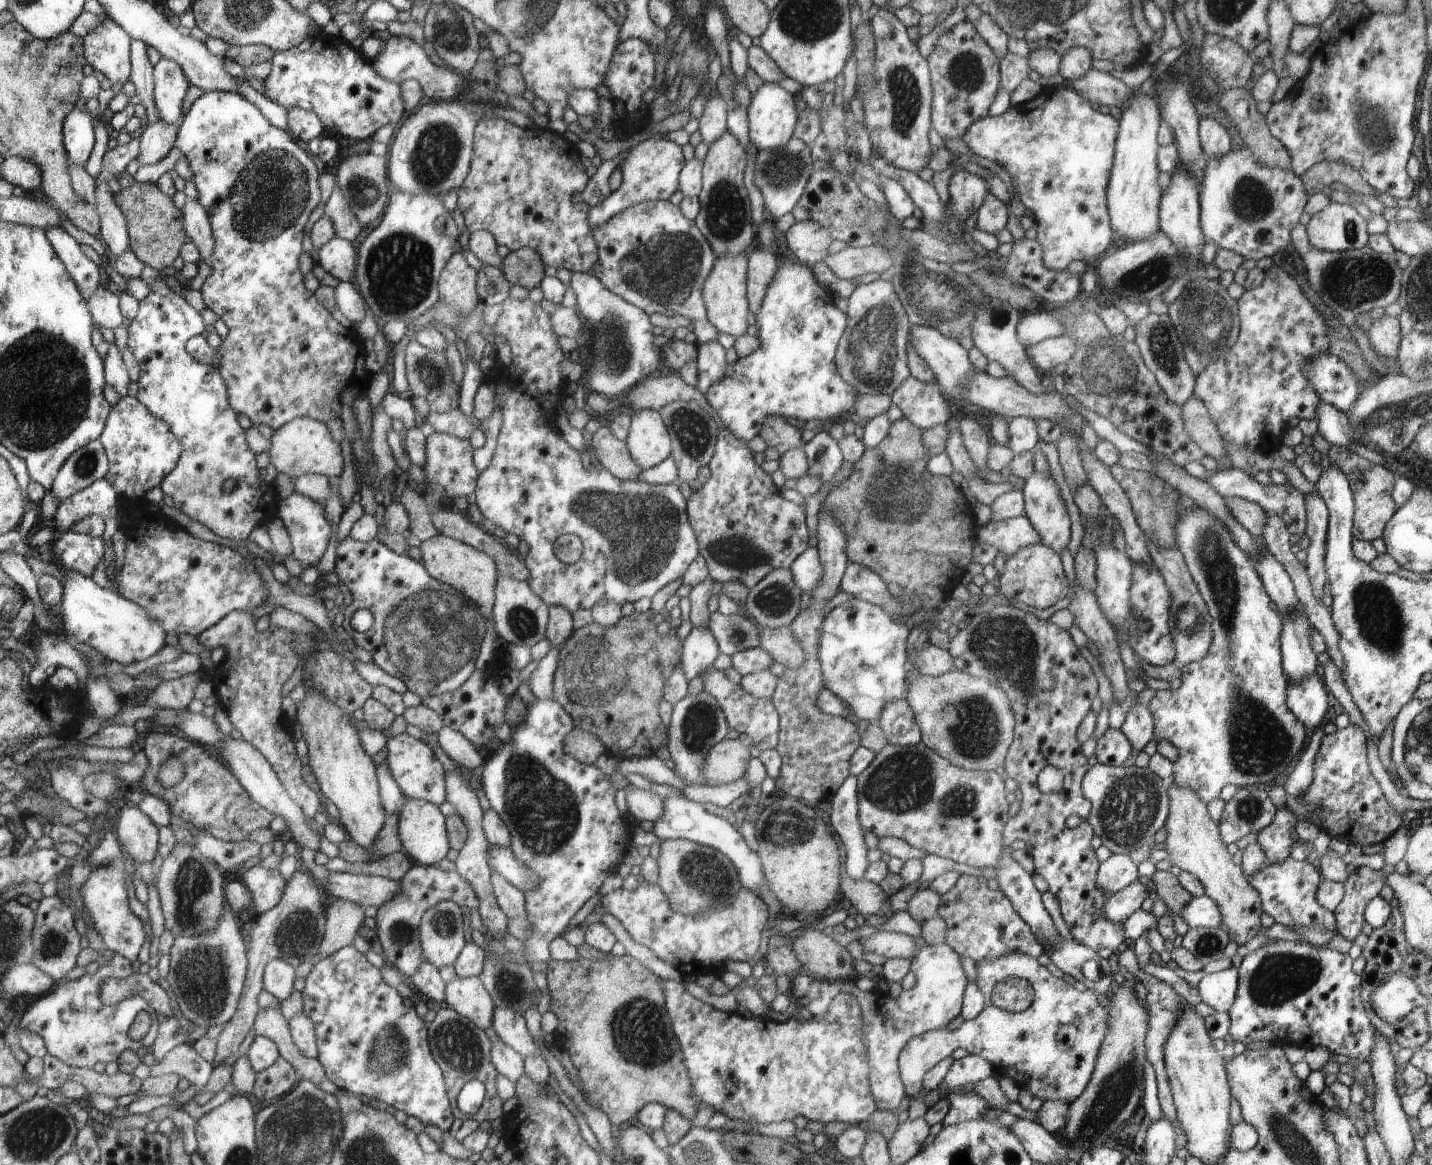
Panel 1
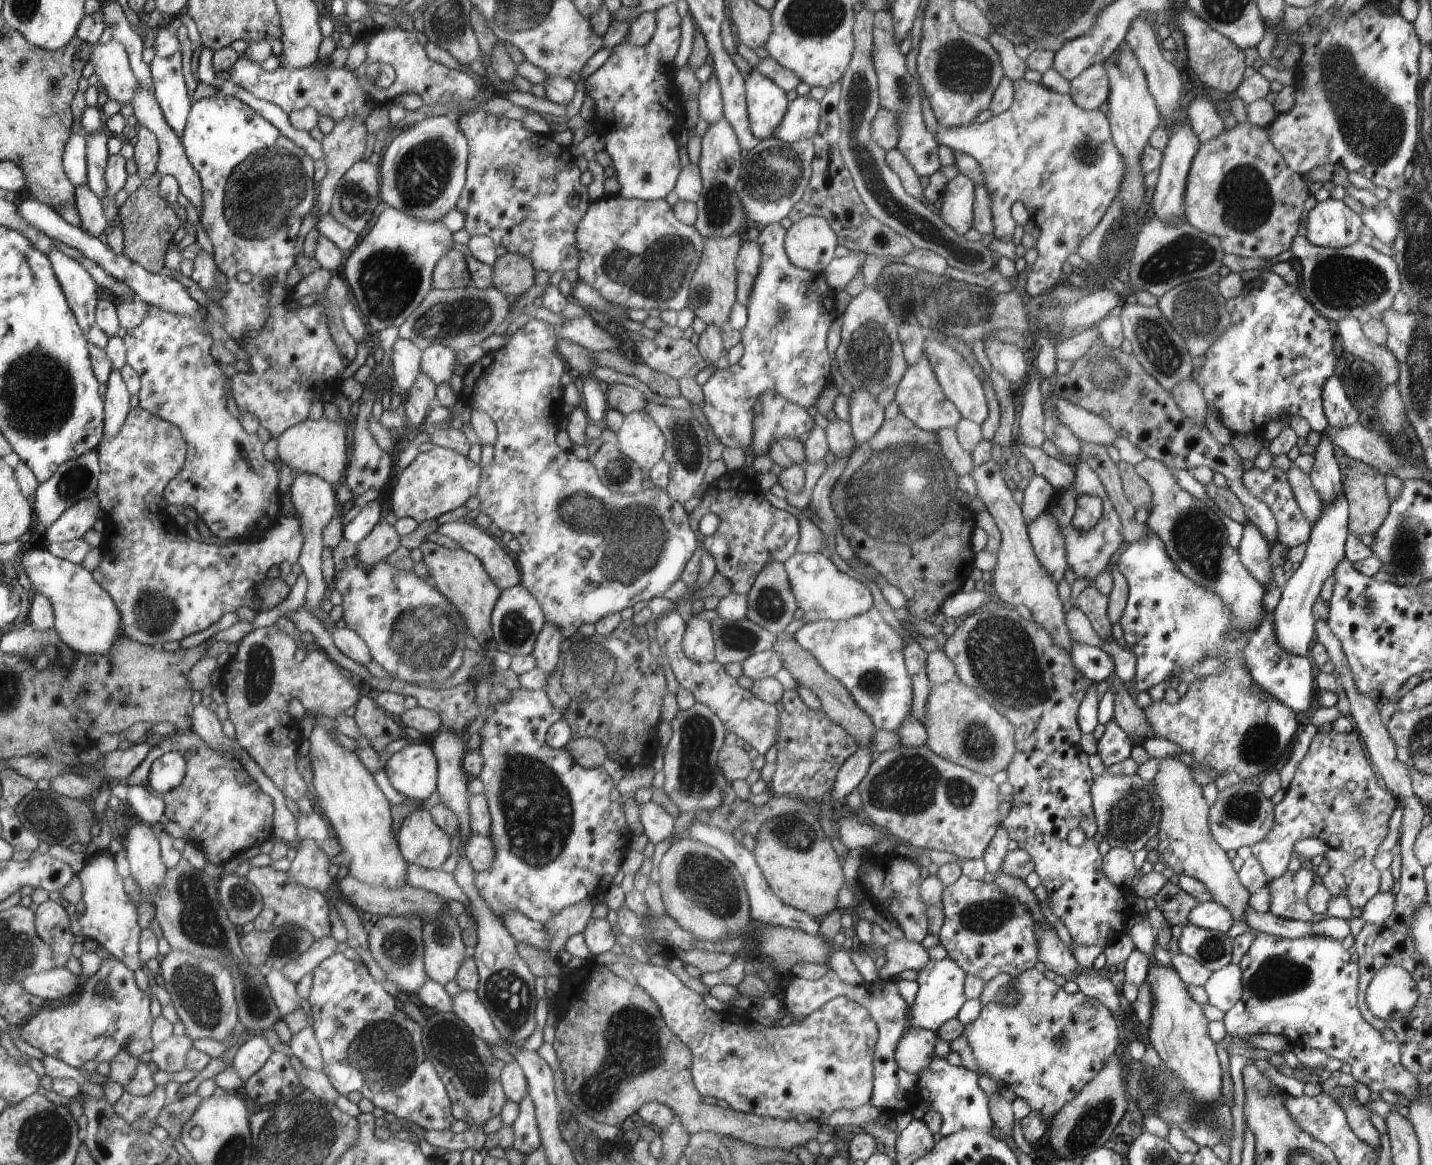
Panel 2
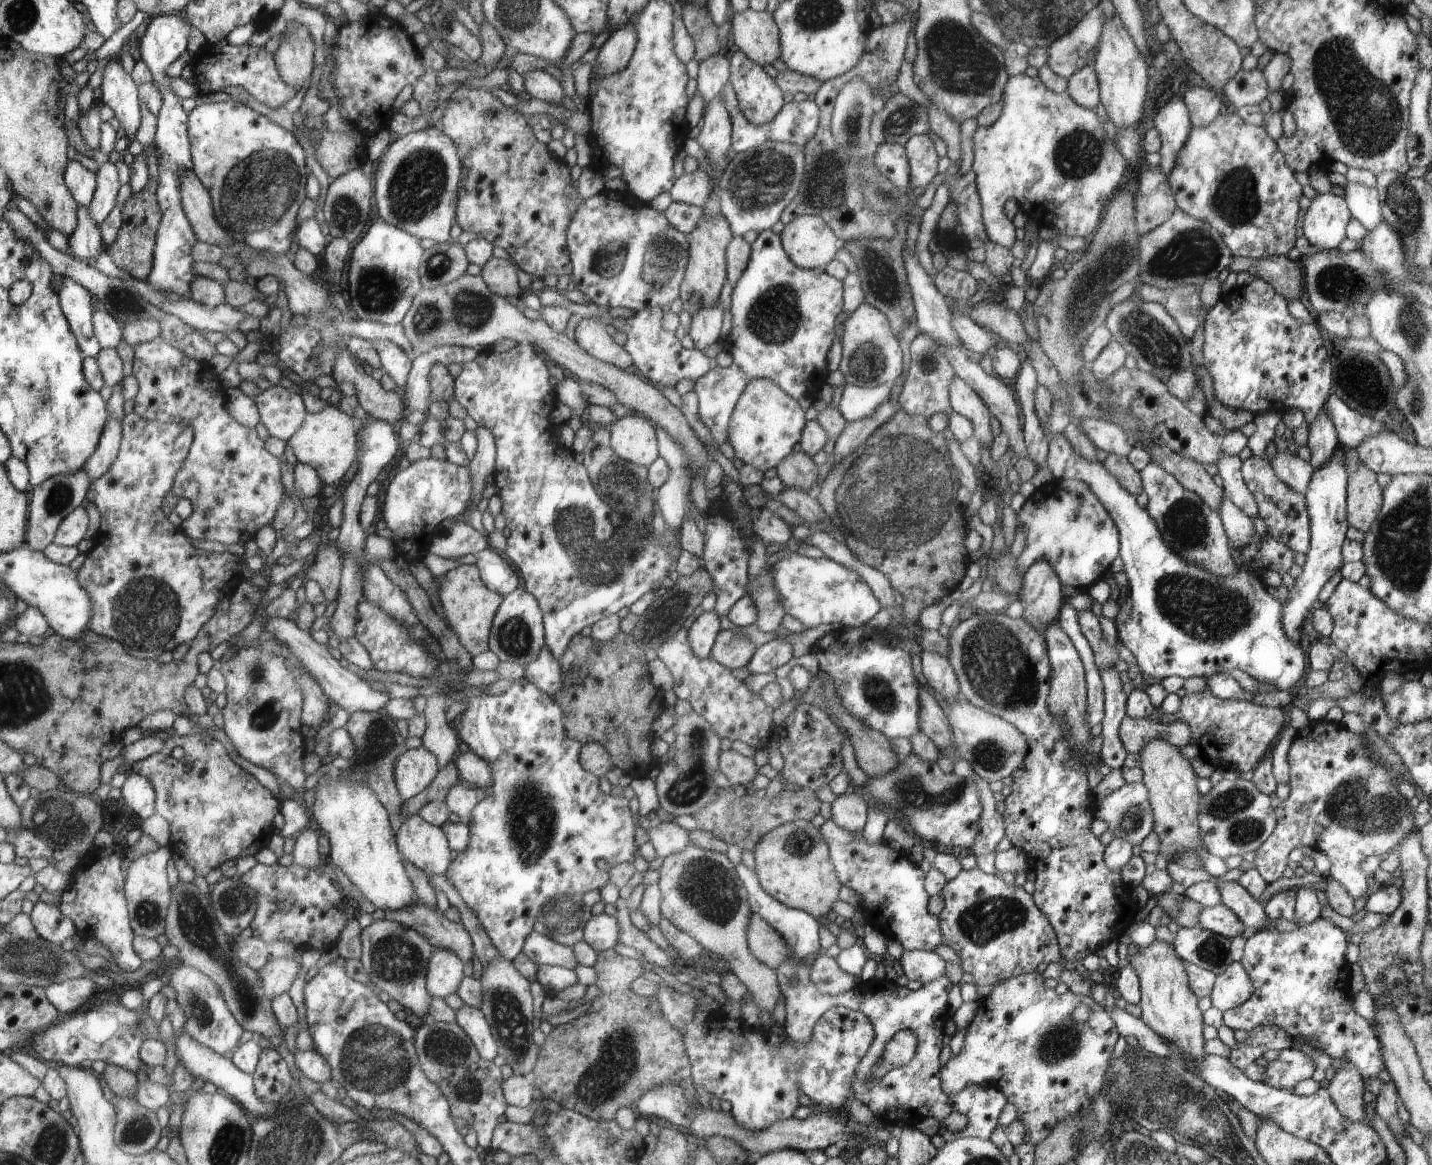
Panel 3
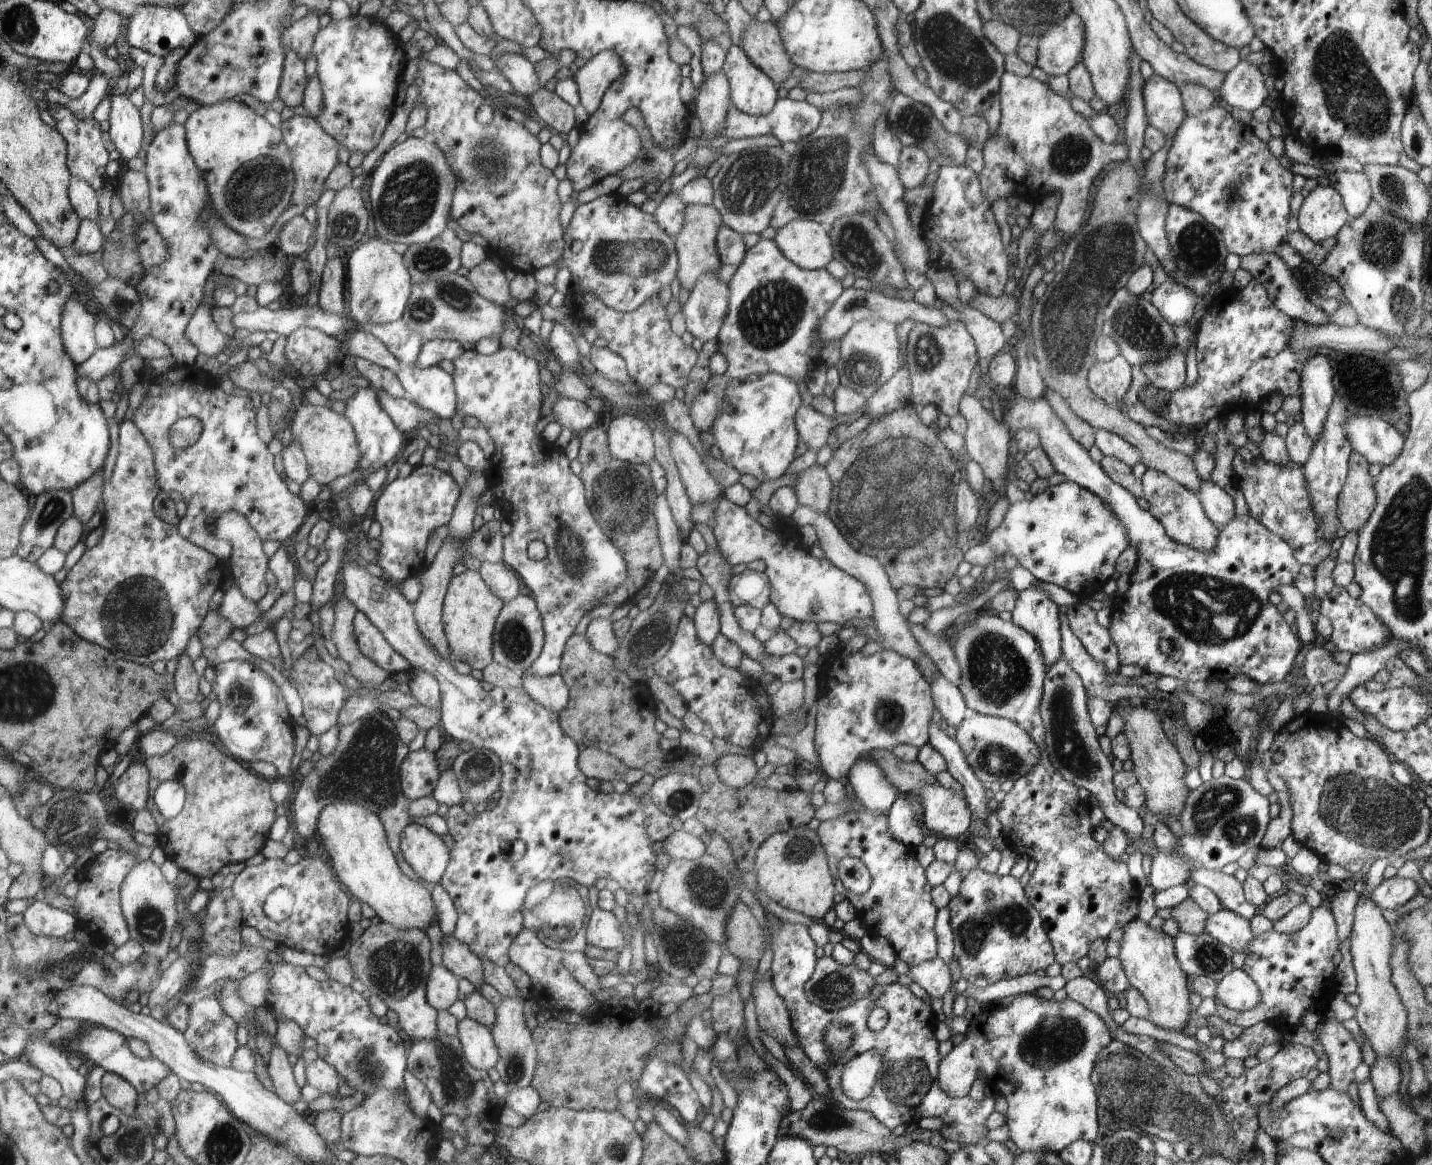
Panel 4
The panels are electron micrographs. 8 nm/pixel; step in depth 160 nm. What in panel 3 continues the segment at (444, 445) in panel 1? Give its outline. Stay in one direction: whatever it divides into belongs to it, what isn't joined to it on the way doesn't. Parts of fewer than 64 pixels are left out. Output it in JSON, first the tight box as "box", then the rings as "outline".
{"box":[382,459,472,566],"outline":[[[422,459],[412,463],[408,468],[399,471],[386,488],[384,494],[384,504],[382,504],[382,518],[386,526],[392,531],[393,546],[397,549],[398,558],[392,558],[408,566],[412,563],[422,561],[428,554],[431,533],[435,532],[442,520],[446,518],[456,518],[471,505],[472,483],[468,467],[459,467],[458,465],[437,459]]]}

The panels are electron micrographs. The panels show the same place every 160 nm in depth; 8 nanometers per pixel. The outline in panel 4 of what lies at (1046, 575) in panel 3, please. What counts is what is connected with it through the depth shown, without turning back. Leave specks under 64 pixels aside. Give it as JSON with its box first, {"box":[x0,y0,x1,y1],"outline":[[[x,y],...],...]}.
{"box":[1012,587,1061,668],"outline":[[[1030,587],[1018,592],[1018,600],[1012,610],[1012,621],[1040,642],[1046,668],[1058,662],[1061,650],[1060,611],[1048,592]]]}

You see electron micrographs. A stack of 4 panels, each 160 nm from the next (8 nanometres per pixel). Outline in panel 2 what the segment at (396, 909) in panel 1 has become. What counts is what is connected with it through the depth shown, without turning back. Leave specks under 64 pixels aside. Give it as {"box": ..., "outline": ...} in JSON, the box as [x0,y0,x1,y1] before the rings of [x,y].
{"box":[368,917,427,994],"outline":[[[381,917],[368,933],[369,947],[374,962],[396,984],[400,992],[417,994],[427,981],[426,943],[423,939],[423,922],[417,918]]]}

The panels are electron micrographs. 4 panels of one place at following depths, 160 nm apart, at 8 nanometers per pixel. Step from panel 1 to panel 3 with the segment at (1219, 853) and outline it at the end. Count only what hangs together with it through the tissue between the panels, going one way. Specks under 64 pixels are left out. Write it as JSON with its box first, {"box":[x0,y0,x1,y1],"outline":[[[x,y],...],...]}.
{"box":[1140,738,1204,862],"outline":[[[1155,738],[1145,744],[1144,748],[1140,750],[1140,766],[1143,772],[1141,782],[1148,789],[1149,803],[1153,812],[1153,831],[1158,834],[1161,840],[1158,852],[1167,858],[1168,862],[1172,862],[1172,858],[1178,853],[1183,853],[1184,851],[1196,853],[1196,848],[1204,848],[1203,836],[1199,833],[1200,828],[1197,819],[1201,797],[1201,792],[1196,786],[1199,777],[1192,769],[1189,760],[1184,758],[1179,748],[1172,746],[1164,739]]]}

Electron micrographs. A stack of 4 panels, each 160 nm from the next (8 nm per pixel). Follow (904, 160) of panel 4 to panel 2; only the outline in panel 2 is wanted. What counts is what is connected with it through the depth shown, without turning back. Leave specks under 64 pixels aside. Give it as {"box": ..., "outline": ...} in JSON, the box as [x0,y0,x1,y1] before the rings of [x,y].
{"box":[873,9,941,182],"outline":[[[886,9],[875,13],[873,20],[873,41],[875,44],[873,63],[877,74],[879,105],[882,109],[894,111],[899,116],[899,141],[896,149],[902,151],[902,154],[908,159],[908,162],[912,165],[916,174],[926,182],[934,172],[940,170],[941,165],[938,158],[939,144],[937,143],[935,136],[930,133],[930,130],[924,123],[924,118],[922,117],[922,96],[920,96],[920,90],[918,90],[916,82],[912,79],[906,69],[906,56],[903,56],[899,51],[900,43],[895,39],[894,18],[890,10]]]}

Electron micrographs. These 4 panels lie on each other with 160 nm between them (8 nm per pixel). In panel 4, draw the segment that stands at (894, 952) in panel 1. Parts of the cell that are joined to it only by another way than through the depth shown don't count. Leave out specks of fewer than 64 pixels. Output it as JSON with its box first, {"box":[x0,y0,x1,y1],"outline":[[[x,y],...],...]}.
{"box":[906,957,953,1003],"outline":[[[939,957],[910,966],[906,976],[924,988],[928,996],[931,996],[933,1003],[935,1000],[942,1000],[944,994],[953,985],[948,964]]]}

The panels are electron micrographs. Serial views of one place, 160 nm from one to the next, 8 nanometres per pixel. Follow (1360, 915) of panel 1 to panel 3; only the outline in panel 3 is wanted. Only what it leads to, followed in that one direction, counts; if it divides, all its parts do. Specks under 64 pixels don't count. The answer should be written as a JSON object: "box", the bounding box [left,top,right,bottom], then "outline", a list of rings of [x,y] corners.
{"box":[1254,719,1415,899],"outline":[[[1325,719],[1321,721],[1310,721],[1307,726],[1304,726],[1301,729],[1297,730],[1297,736],[1292,741],[1290,748],[1288,749],[1287,754],[1289,768],[1289,785],[1290,793],[1287,800],[1275,802],[1275,815],[1277,816],[1278,824],[1275,826],[1275,829],[1272,831],[1272,834],[1264,841],[1256,850],[1256,857],[1254,859],[1256,869],[1260,873],[1260,876],[1268,884],[1272,884],[1275,880],[1282,877],[1282,872],[1288,864],[1291,864],[1288,860],[1288,854],[1296,848],[1297,844],[1310,846],[1310,848],[1315,848],[1321,850],[1328,856],[1331,860],[1331,869],[1328,873],[1328,877],[1334,879],[1336,882],[1339,882],[1347,891],[1348,894],[1351,894],[1355,899],[1362,896],[1364,892],[1368,890],[1368,884],[1372,880],[1364,870],[1361,868],[1362,862],[1368,857],[1385,857],[1390,852],[1395,852],[1398,849],[1399,844],[1411,833],[1415,824],[1414,812],[1415,802],[1409,802],[1405,797],[1400,794],[1400,791],[1397,789],[1397,781],[1395,775],[1388,765],[1381,764],[1380,761],[1376,760],[1372,756],[1372,752],[1368,750],[1368,744],[1364,736],[1359,735],[1358,733],[1353,733],[1351,730],[1344,728],[1344,725],[1341,723],[1328,722]]]}

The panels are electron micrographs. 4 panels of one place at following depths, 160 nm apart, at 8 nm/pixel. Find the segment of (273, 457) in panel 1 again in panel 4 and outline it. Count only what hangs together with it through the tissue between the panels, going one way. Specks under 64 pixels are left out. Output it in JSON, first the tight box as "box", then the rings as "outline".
{"box":[292,402,362,487],"outline":[[[297,402],[297,411],[293,416],[292,435],[302,446],[308,470],[312,477],[322,487],[330,485],[334,478],[345,476],[359,469],[362,452],[359,451],[359,442],[354,436],[352,424],[346,415],[334,414],[329,407],[312,406]]]}

